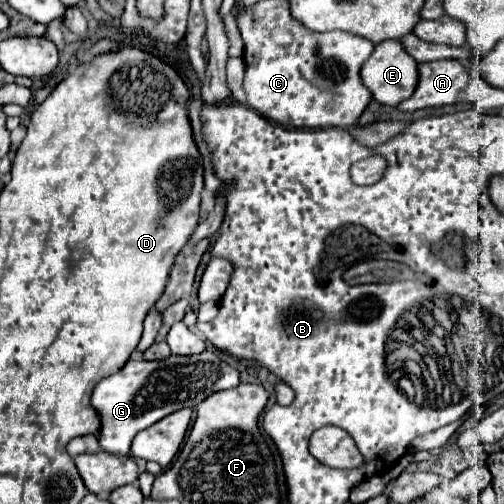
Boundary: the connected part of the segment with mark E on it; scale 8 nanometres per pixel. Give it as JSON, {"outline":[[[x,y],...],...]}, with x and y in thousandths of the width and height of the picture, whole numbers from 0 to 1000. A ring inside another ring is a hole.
{"outline":[[[768,79],[744,91],[736,115],[720,127],[716,155],[720,167],[740,183],[740,194],[748,202],[764,210],[788,210],[796,198],[808,198],[823,183],[831,163],[831,139],[827,139],[827,123],[819,119],[819,111],[804,103],[792,79]]]}

